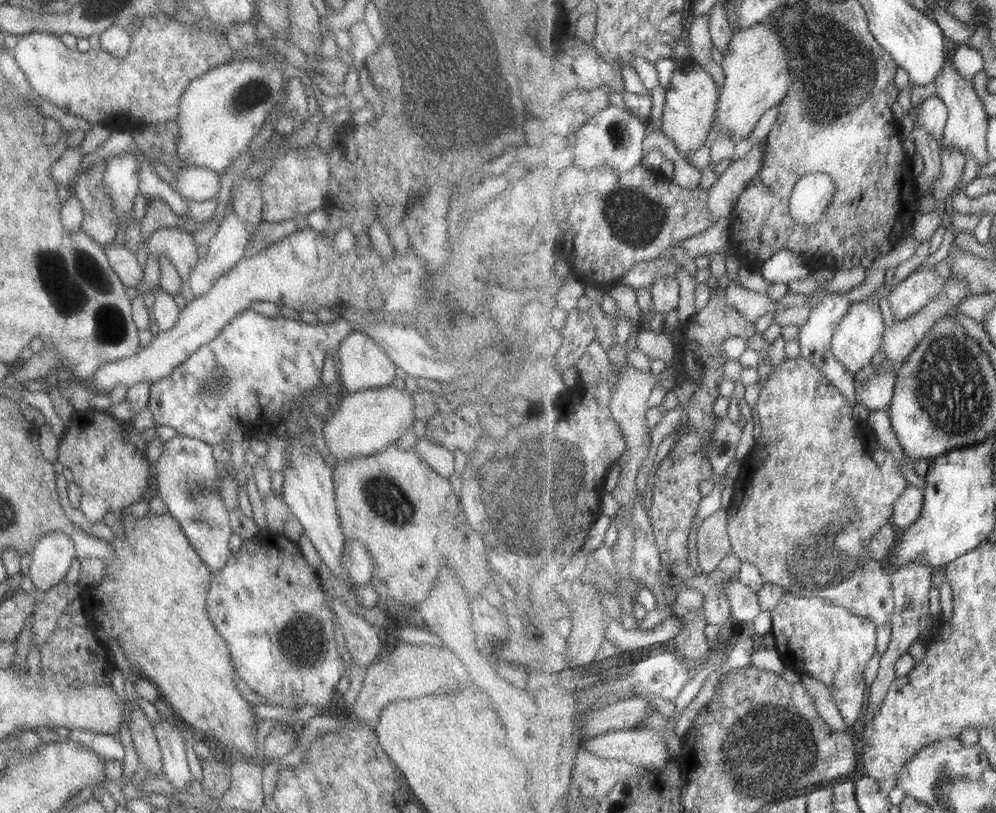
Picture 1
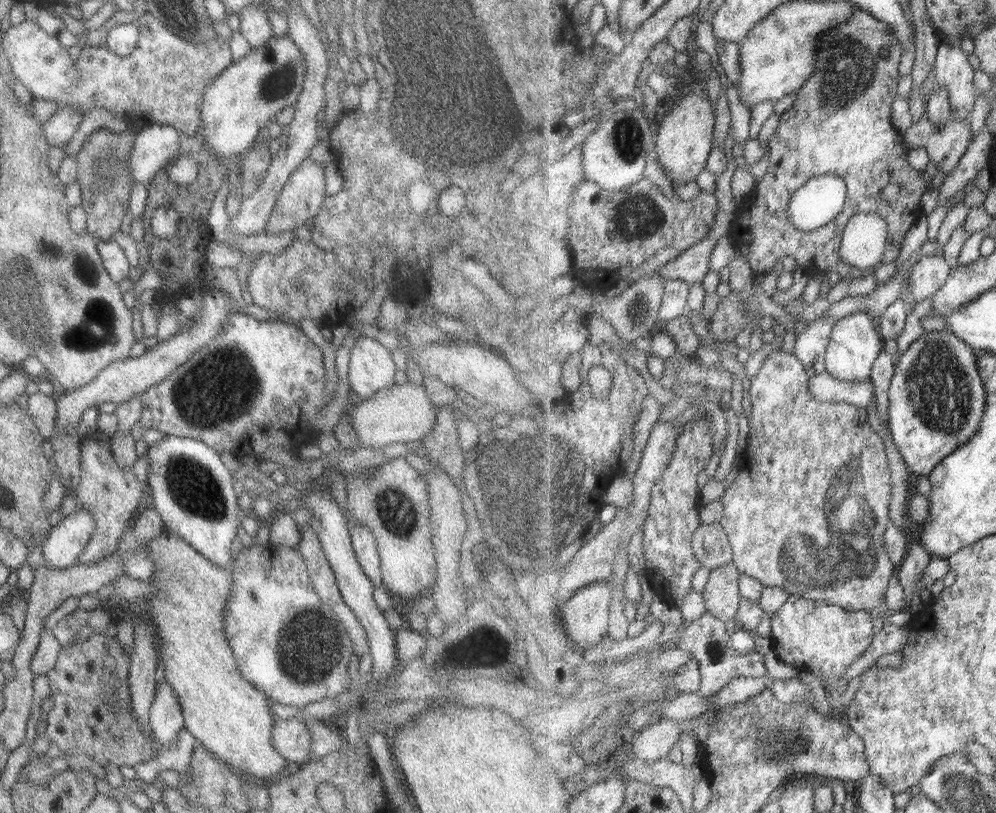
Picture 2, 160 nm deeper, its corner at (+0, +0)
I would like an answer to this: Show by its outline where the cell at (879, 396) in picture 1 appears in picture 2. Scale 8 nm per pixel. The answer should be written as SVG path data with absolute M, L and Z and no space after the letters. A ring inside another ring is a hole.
M827 372L811 377L809 393L813 393L815 399L821 402L847 402L861 410L868 410L871 402L875 400L875 388L870 378L861 383L844 382Z

